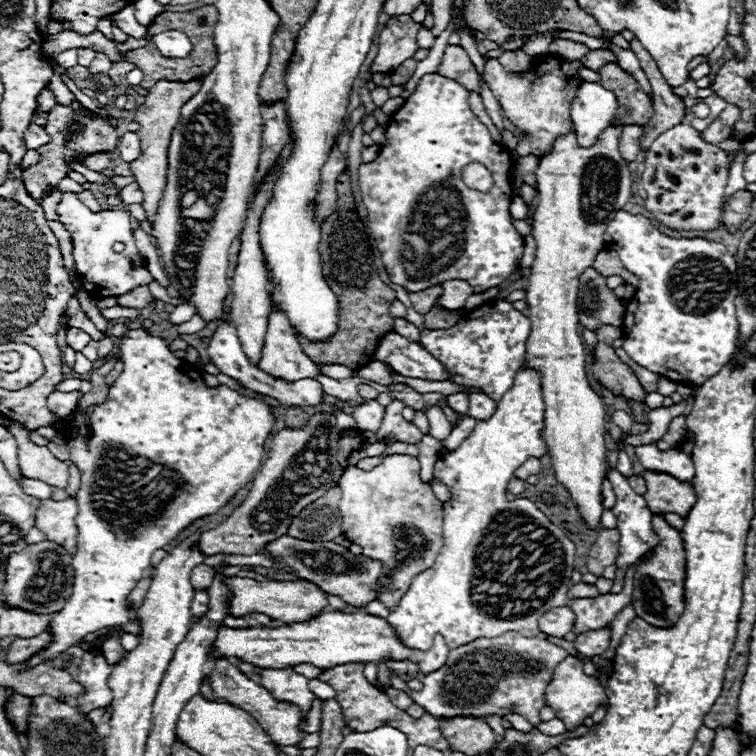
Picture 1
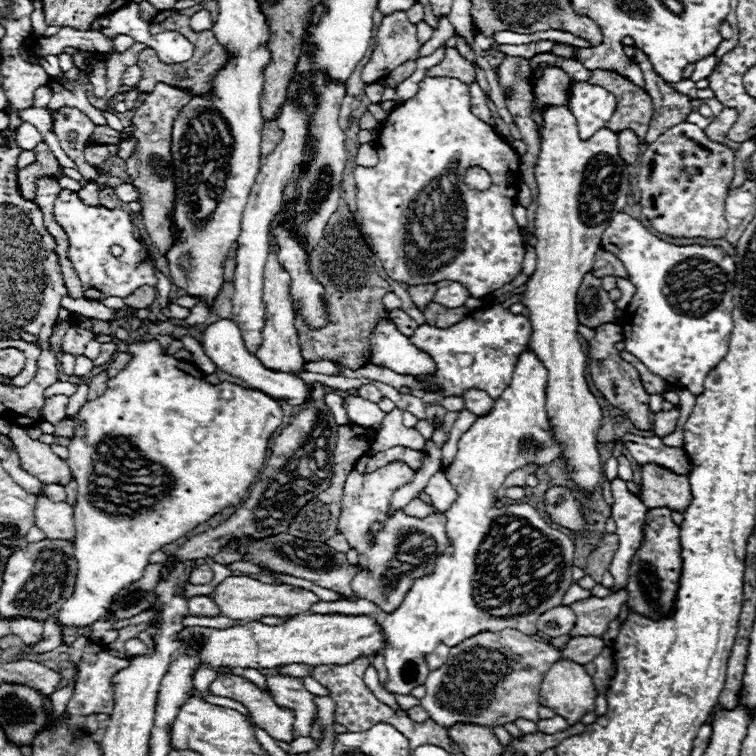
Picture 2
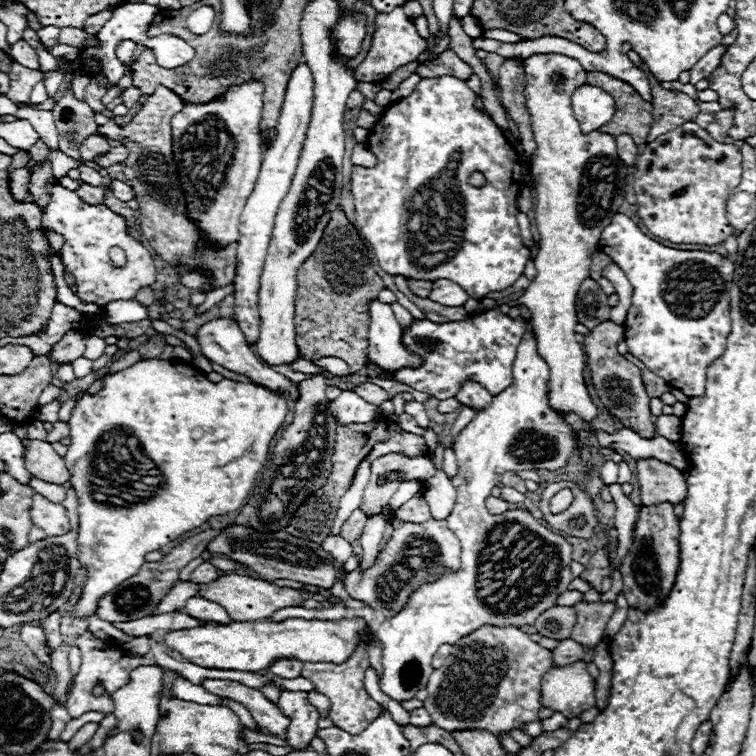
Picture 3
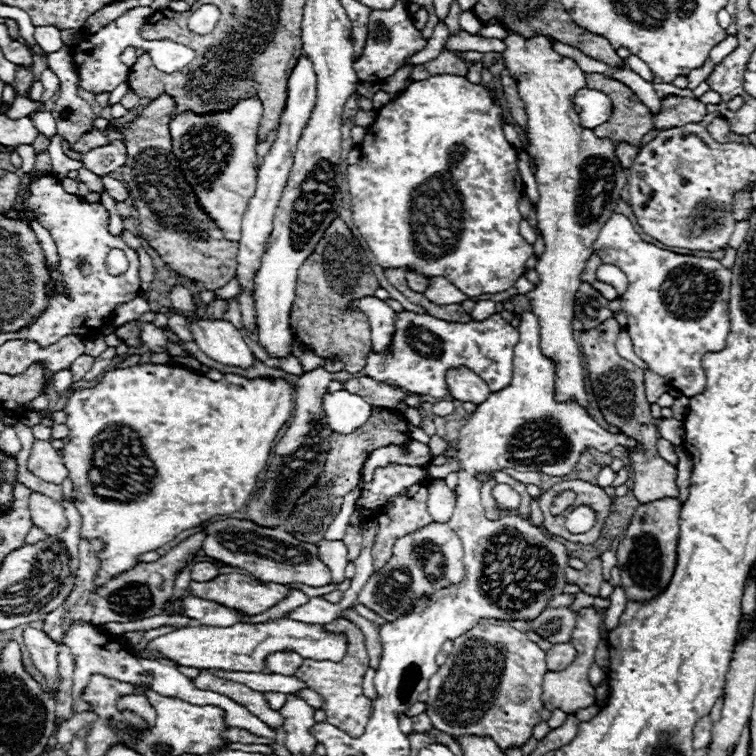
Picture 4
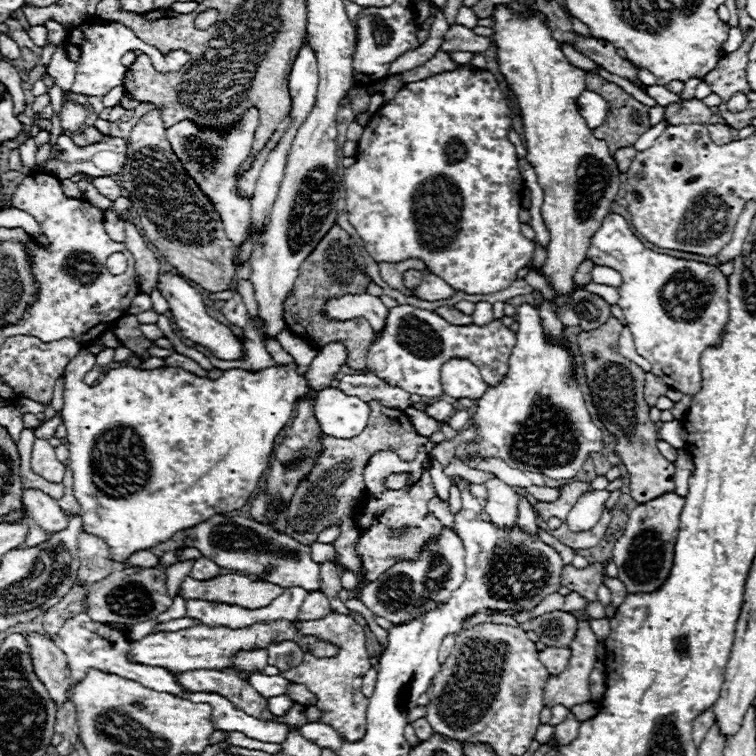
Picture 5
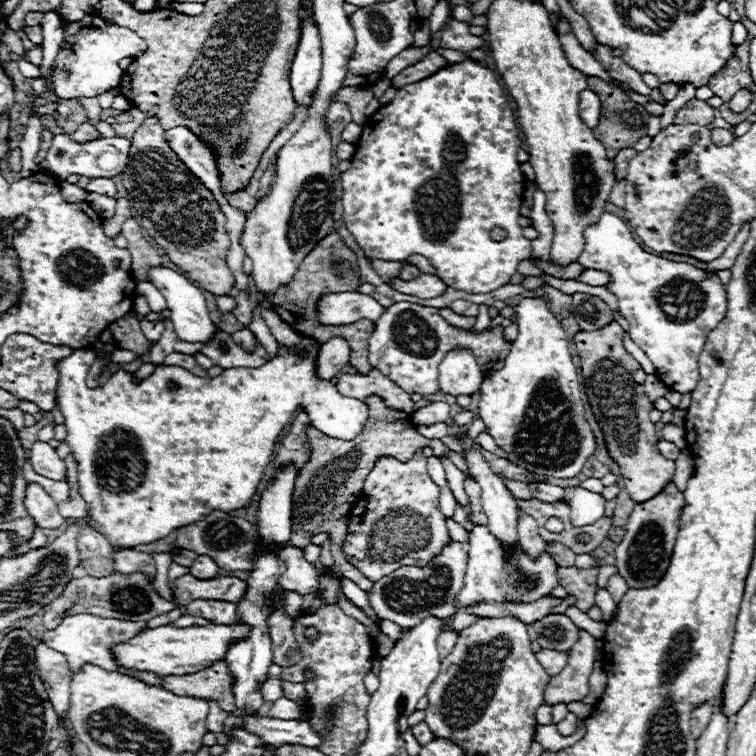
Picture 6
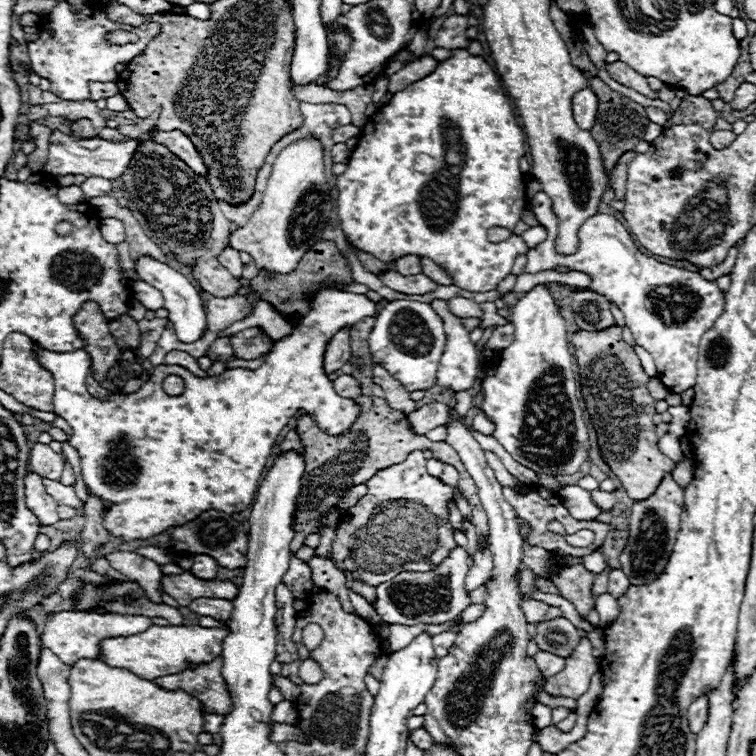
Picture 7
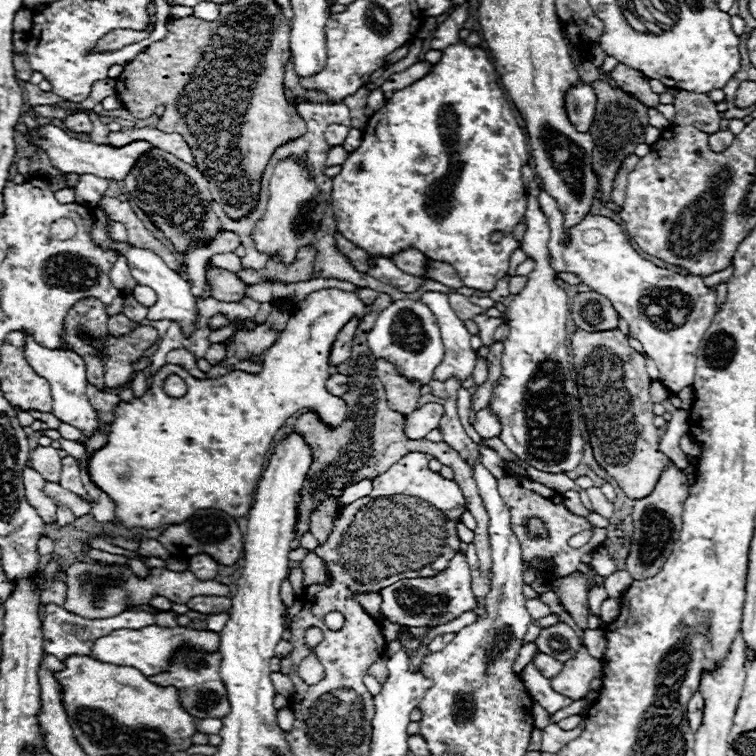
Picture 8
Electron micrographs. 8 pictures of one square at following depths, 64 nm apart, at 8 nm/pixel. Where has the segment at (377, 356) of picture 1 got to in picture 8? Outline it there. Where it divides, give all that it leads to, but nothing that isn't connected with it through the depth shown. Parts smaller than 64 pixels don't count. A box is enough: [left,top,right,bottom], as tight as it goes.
[24,288,370,528]

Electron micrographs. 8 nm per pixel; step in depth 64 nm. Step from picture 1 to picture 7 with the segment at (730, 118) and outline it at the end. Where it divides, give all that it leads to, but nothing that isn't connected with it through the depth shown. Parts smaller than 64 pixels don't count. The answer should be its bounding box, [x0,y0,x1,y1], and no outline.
[710,130,736,150]

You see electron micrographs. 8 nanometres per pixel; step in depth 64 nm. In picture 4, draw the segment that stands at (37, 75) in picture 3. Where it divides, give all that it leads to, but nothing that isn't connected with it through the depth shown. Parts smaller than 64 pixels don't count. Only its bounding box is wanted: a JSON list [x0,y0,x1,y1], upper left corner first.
[14,66,34,96]

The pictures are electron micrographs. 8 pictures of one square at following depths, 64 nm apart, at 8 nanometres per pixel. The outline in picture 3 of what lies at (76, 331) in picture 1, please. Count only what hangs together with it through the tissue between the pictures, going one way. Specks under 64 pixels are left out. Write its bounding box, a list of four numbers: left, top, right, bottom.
[48,330,86,364]

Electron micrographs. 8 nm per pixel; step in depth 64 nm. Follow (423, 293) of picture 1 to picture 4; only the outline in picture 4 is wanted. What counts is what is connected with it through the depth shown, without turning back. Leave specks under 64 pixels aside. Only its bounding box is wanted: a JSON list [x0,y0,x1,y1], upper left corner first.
[406,272,428,292]

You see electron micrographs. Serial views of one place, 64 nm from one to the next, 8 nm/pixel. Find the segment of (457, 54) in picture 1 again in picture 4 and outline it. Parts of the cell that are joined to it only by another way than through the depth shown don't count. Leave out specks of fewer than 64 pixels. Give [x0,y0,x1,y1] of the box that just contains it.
[410,52,468,80]

